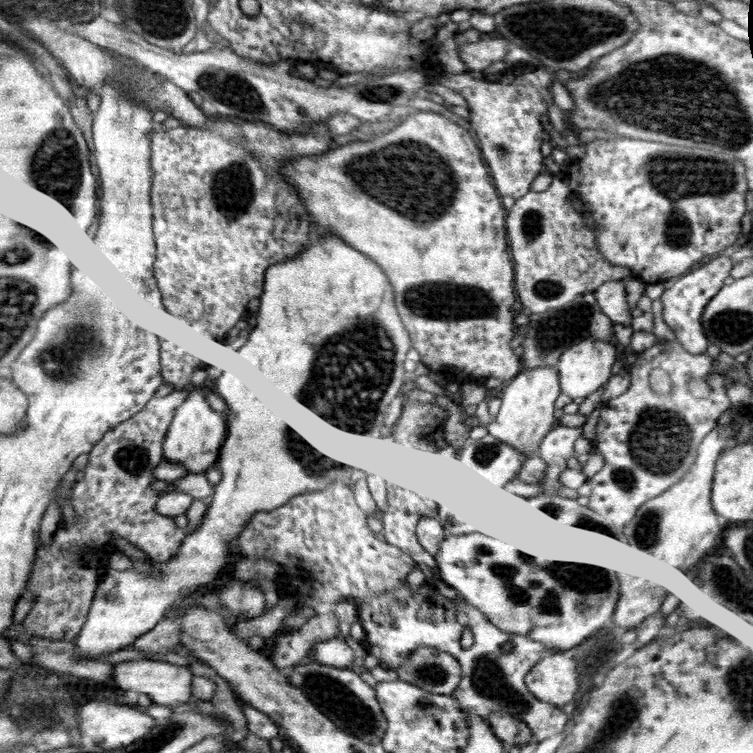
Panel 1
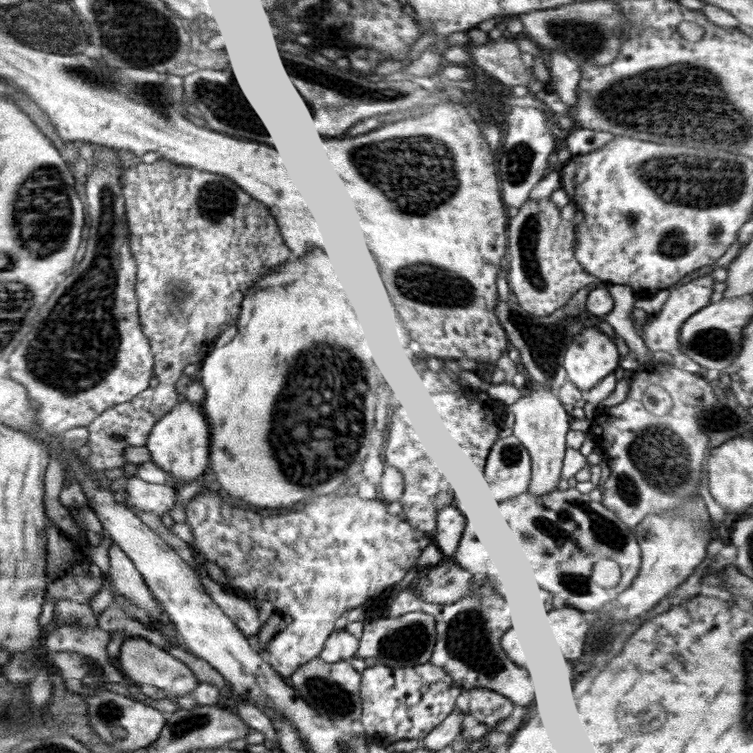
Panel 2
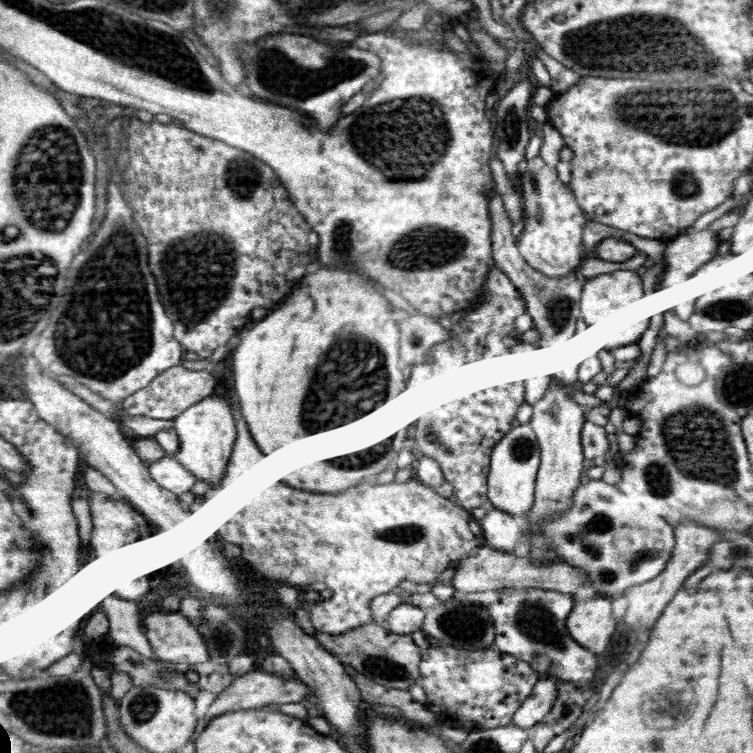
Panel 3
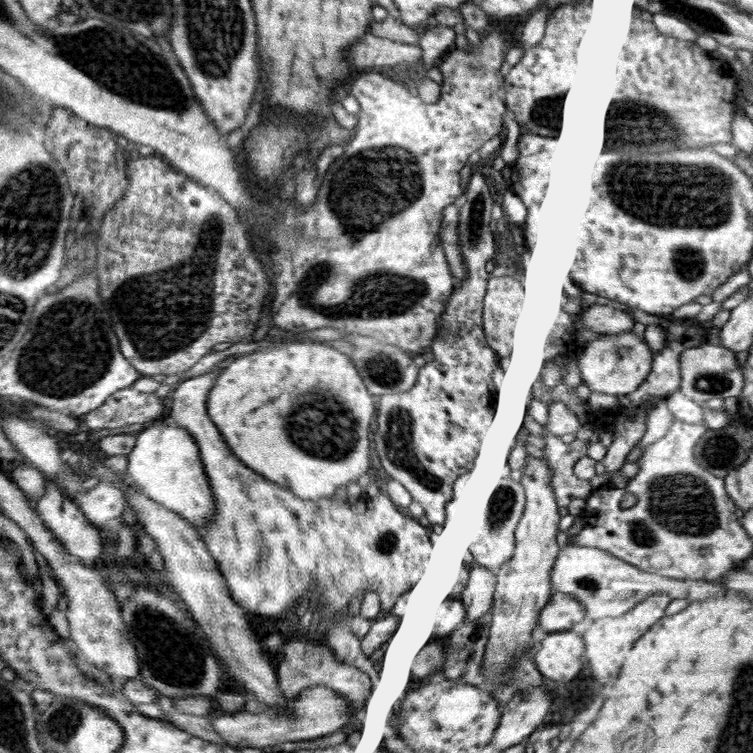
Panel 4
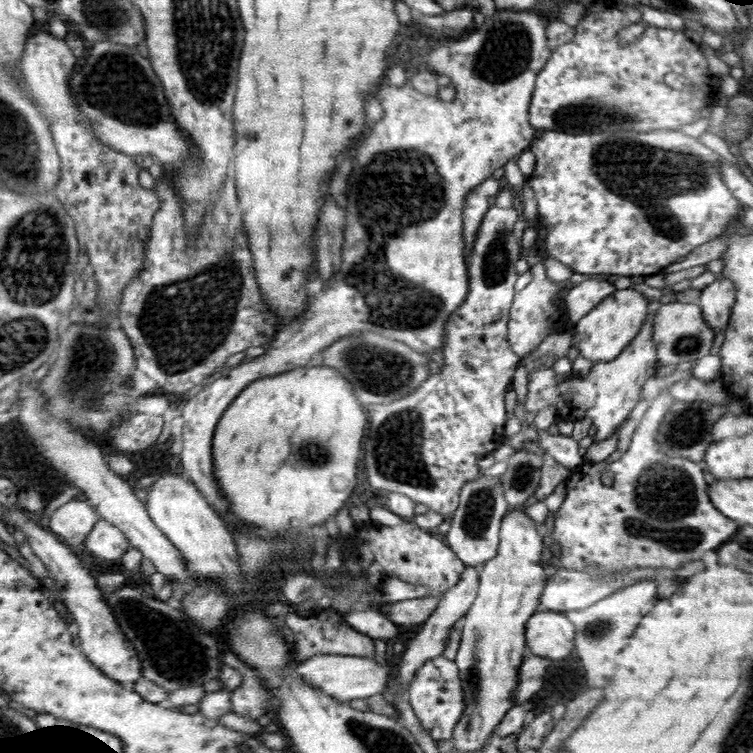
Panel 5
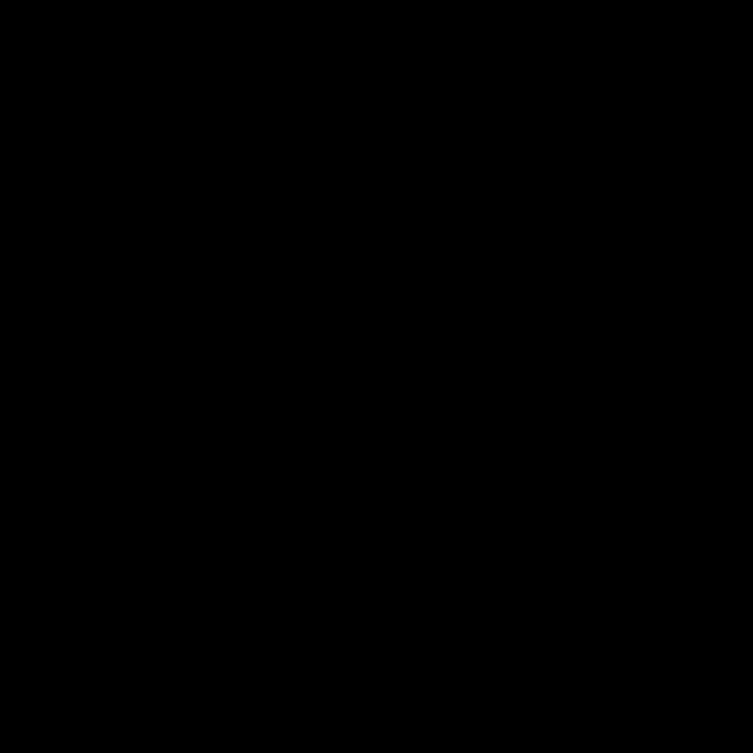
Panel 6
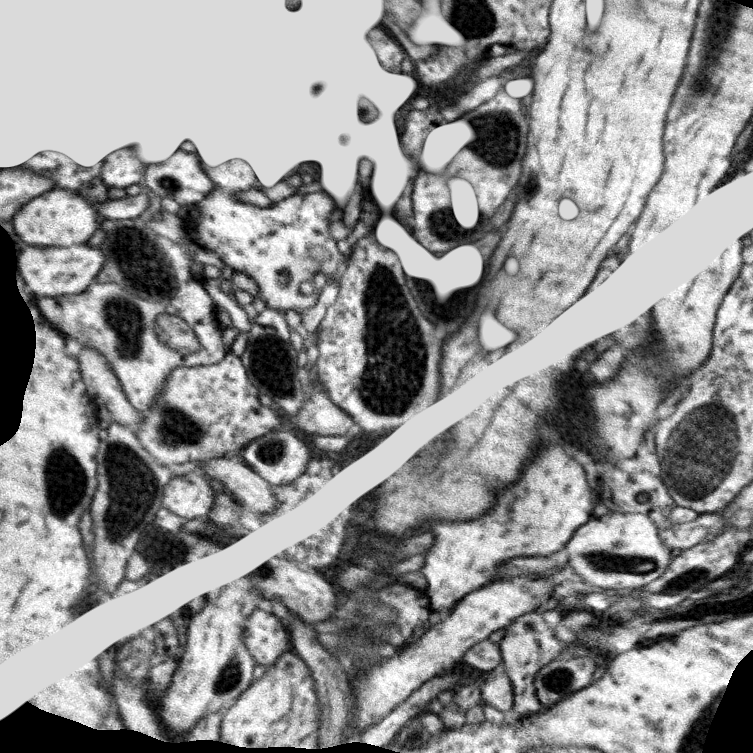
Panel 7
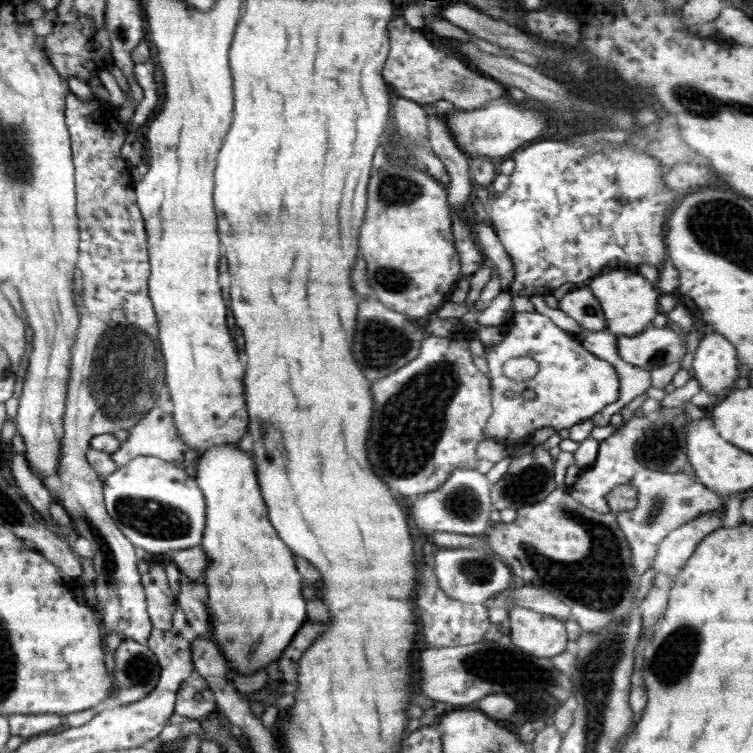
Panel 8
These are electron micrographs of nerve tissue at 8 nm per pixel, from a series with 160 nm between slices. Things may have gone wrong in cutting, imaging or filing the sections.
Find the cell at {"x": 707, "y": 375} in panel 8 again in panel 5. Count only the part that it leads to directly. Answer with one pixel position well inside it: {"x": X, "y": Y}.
{"x": 718, "y": 299}

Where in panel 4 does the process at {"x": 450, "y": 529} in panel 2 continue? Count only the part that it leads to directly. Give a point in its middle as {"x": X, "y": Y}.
{"x": 479, "y": 597}

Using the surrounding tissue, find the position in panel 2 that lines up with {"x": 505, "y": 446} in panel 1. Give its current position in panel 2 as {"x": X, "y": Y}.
{"x": 528, "y": 443}

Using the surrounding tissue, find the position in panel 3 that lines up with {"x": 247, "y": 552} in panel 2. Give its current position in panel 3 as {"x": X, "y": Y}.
{"x": 287, "y": 527}

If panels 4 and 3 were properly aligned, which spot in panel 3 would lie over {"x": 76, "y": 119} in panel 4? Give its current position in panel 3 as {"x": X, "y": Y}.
{"x": 84, "y": 93}

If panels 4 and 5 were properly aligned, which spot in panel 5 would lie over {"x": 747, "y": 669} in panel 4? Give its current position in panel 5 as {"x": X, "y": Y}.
{"x": 748, "y": 655}

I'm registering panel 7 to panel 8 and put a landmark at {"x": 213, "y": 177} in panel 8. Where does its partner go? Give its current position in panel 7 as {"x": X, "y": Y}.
{"x": 653, "y": 186}

